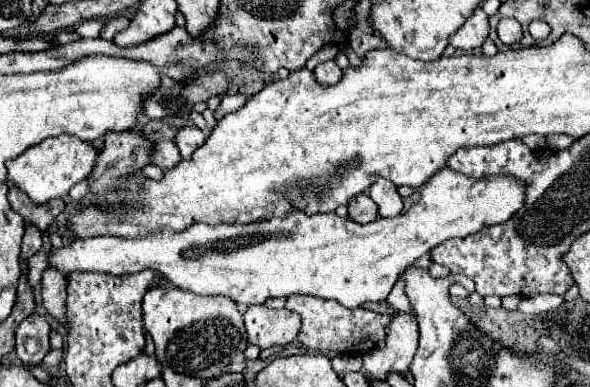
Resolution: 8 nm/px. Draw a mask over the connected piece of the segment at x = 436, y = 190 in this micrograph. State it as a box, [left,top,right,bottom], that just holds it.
[49,168,525,308]

